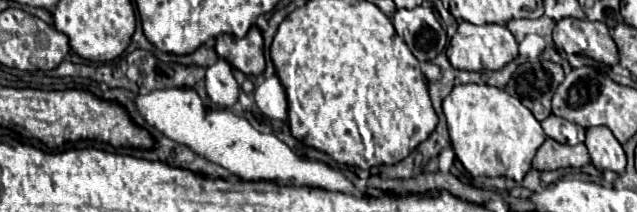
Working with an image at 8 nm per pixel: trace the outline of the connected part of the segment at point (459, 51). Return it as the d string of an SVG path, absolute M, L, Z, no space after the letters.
M460 22L456 34L452 36L446 48L446 56L456 70L480 70L480 72L500 70L502 66L506 66L510 60L518 56L518 44L506 26L500 26L500 24L476 26L470 22Z

